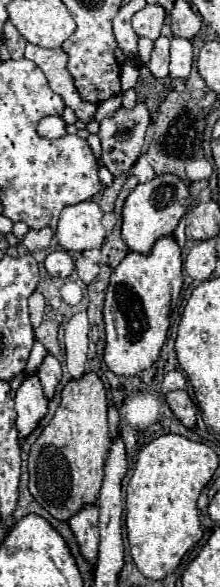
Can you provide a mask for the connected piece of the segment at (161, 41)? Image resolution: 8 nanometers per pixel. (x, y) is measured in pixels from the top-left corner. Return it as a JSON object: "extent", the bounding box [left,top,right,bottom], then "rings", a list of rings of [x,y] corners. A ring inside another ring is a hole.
{"extent":[147,37,169,77],"rings":[[[159,37],[155,41],[155,47],[153,47],[153,53],[151,53],[147,67],[155,77],[169,75],[169,39],[167,37]]]}

